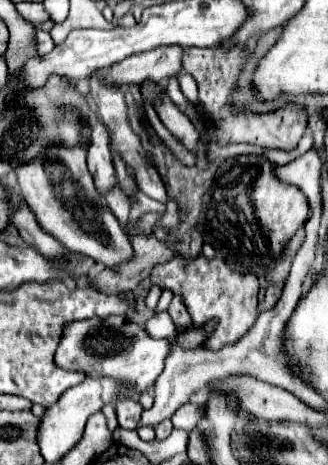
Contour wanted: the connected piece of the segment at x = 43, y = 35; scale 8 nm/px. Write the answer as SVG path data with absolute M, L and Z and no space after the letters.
M38 31L36 43L38 43L38 55L46 55L46 53L50 53L56 47L52 37L50 37L50 33L46 33L46 31Z

